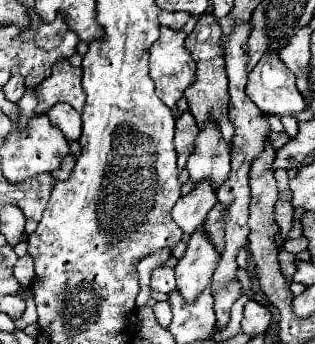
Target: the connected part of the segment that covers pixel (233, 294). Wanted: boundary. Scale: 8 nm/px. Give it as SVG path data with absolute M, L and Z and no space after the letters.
M239 282L219 290L213 298L215 298L215 314L217 314L217 328L225 328L229 324L229 310L231 304L241 296L241 286Z

